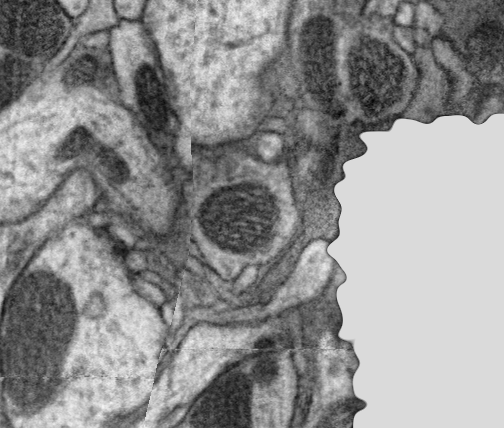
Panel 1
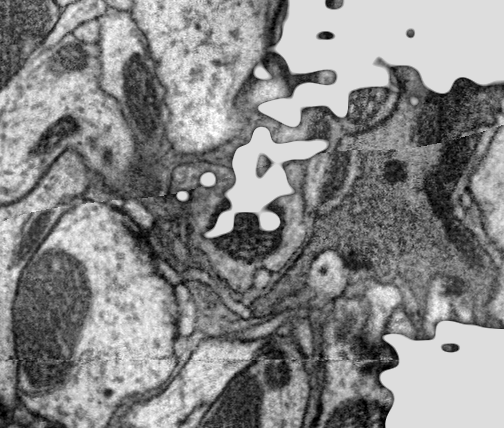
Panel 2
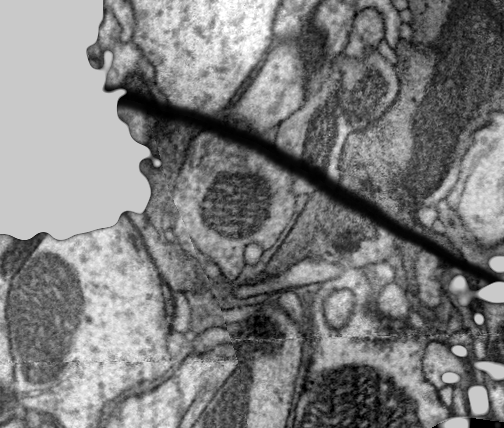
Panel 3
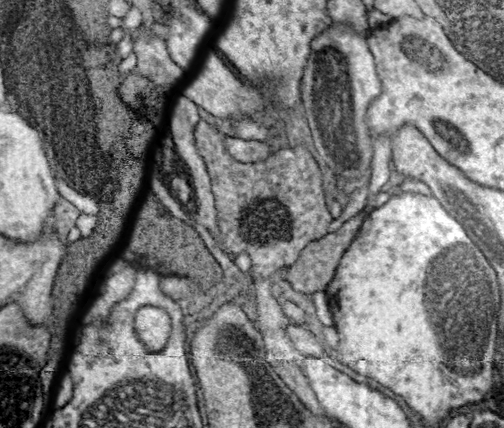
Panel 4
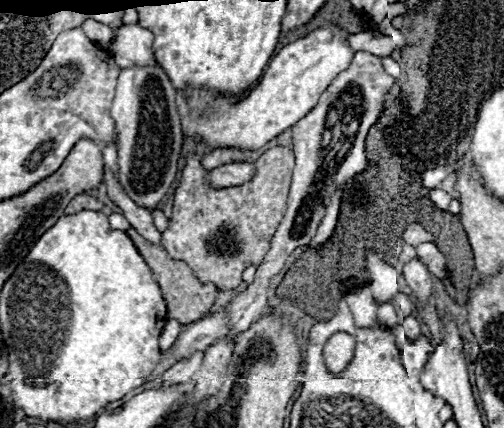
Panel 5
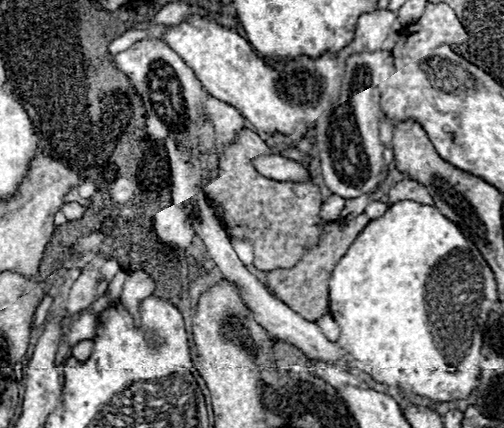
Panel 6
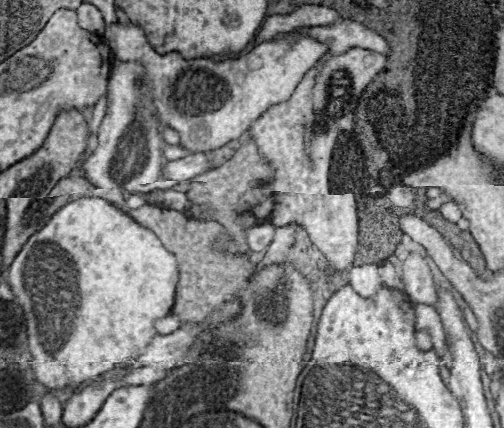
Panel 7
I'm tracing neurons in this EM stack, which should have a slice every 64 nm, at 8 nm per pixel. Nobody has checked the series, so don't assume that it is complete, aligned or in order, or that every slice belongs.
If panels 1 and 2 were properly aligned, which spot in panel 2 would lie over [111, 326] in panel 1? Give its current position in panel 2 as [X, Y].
[126, 309]

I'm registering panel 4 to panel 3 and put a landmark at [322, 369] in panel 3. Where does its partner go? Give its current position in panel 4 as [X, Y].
[172, 388]

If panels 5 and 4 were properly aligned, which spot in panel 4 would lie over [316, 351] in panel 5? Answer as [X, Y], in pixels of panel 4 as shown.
[173, 328]

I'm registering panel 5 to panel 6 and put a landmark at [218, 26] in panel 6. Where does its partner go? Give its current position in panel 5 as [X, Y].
[294, 47]

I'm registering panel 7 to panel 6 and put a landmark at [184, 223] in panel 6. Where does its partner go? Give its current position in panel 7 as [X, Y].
[322, 217]

